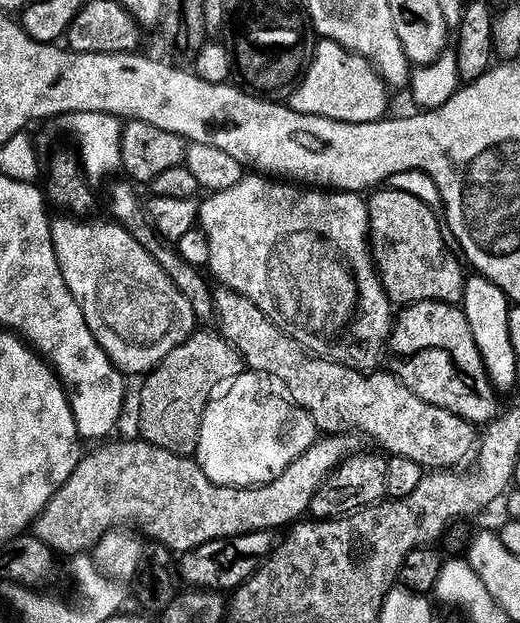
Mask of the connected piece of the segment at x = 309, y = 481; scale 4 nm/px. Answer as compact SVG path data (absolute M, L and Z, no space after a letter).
M358 434L333 435L320 438L281 477L265 487L219 487L200 469L194 458L178 455L169 449L131 439L128 443L107 441L92 455L84 454L69 481L45 505L45 509L33 524L33 534L56 556L82 556L90 552L109 532L136 523L144 536L152 535L157 542L172 553L186 553L218 539L232 539L238 535L252 535L254 531L274 532L275 527L288 528L311 511L311 502L319 494L327 480L339 470L339 466L360 450Z

